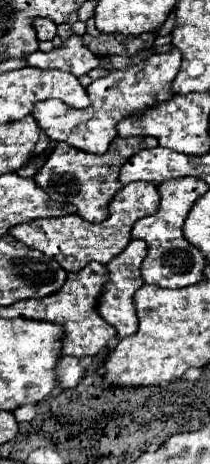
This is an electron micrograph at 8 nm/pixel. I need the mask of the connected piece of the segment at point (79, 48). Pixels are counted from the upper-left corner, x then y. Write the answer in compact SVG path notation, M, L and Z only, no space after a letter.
M72 35L70 39L66 39L60 47L52 49L50 53L42 53L36 51L32 55L22 57L28 65L34 67L42 67L42 69L60 69L60 71L68 71L76 77L88 73L90 69L98 67L98 57L92 55L82 39L78 35Z

